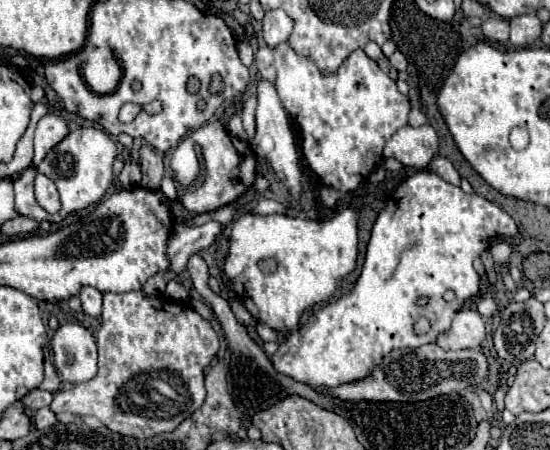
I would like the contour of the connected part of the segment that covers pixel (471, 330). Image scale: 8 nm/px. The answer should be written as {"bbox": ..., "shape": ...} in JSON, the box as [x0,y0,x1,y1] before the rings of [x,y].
{"bbox":[437,309,485,349],"shape":[[[459,309],[451,327],[437,335],[441,349],[477,349],[485,339],[483,317],[473,309]]]}

